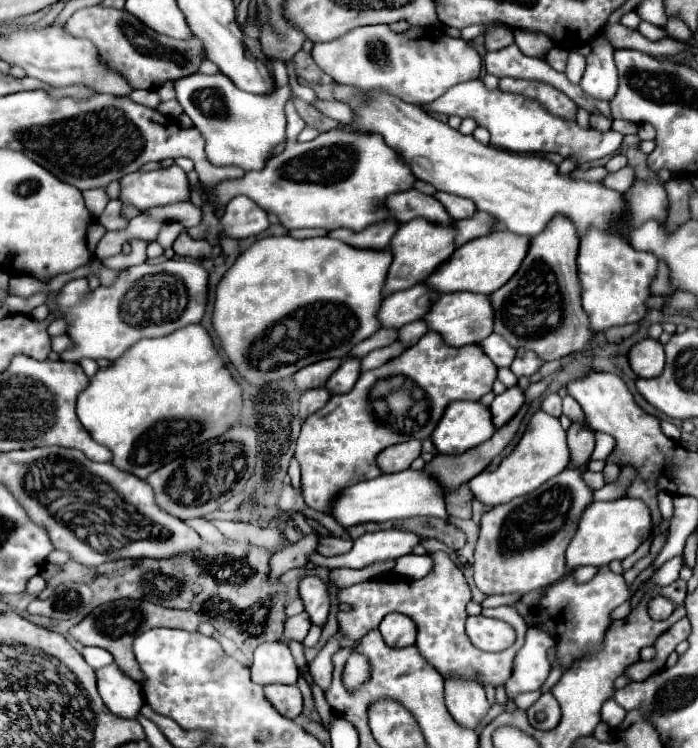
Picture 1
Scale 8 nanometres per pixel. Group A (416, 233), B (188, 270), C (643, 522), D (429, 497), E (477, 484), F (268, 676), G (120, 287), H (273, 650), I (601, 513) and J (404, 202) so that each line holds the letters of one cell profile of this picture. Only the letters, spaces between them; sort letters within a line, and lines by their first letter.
A
B G
C I
D
E
F H
J

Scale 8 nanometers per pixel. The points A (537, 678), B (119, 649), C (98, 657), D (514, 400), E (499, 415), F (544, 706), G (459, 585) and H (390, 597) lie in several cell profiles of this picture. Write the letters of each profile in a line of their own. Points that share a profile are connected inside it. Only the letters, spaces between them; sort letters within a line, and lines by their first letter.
A
B
C
D E
F
G H

